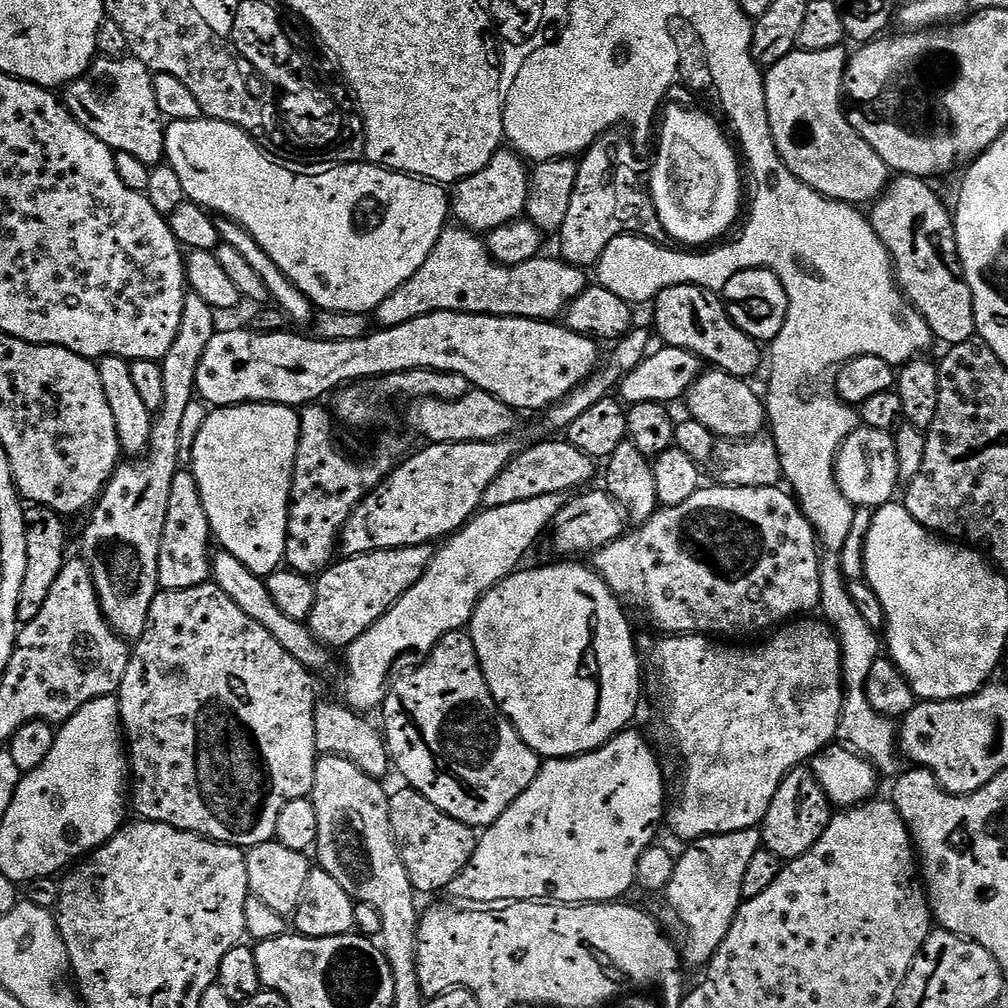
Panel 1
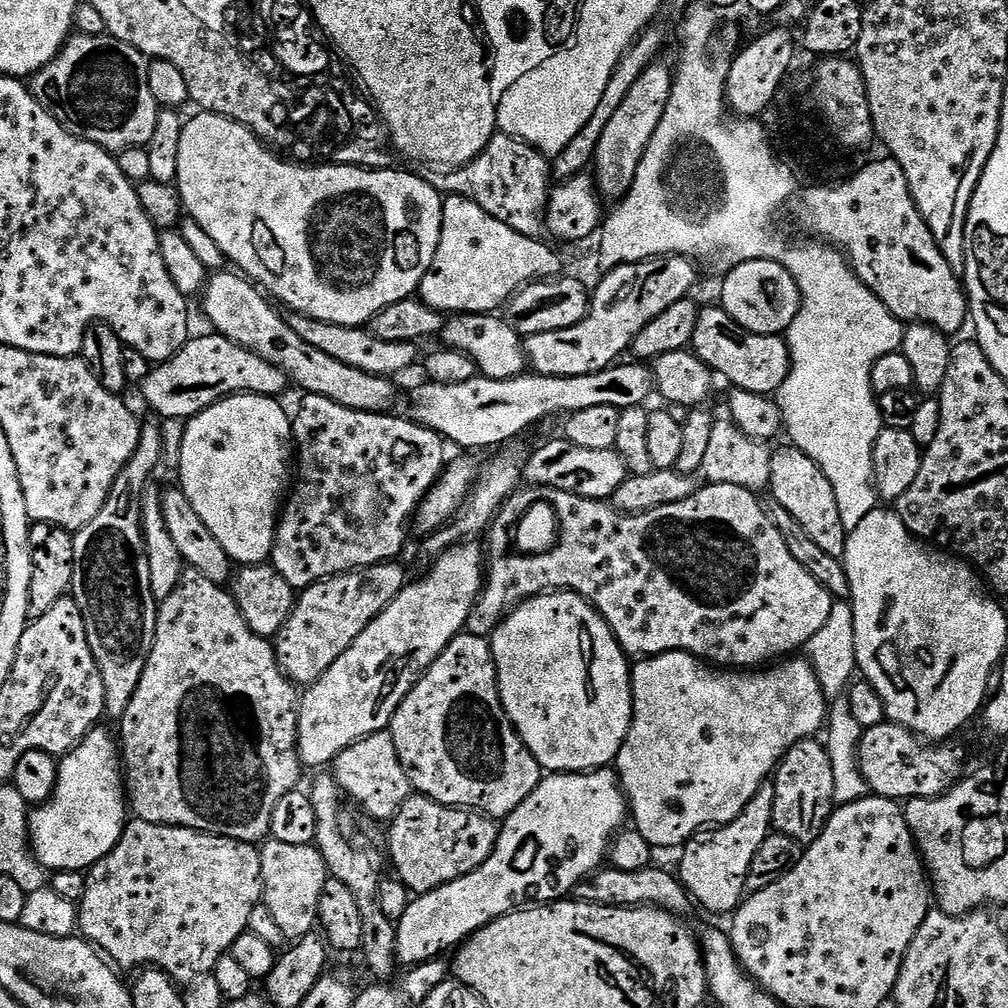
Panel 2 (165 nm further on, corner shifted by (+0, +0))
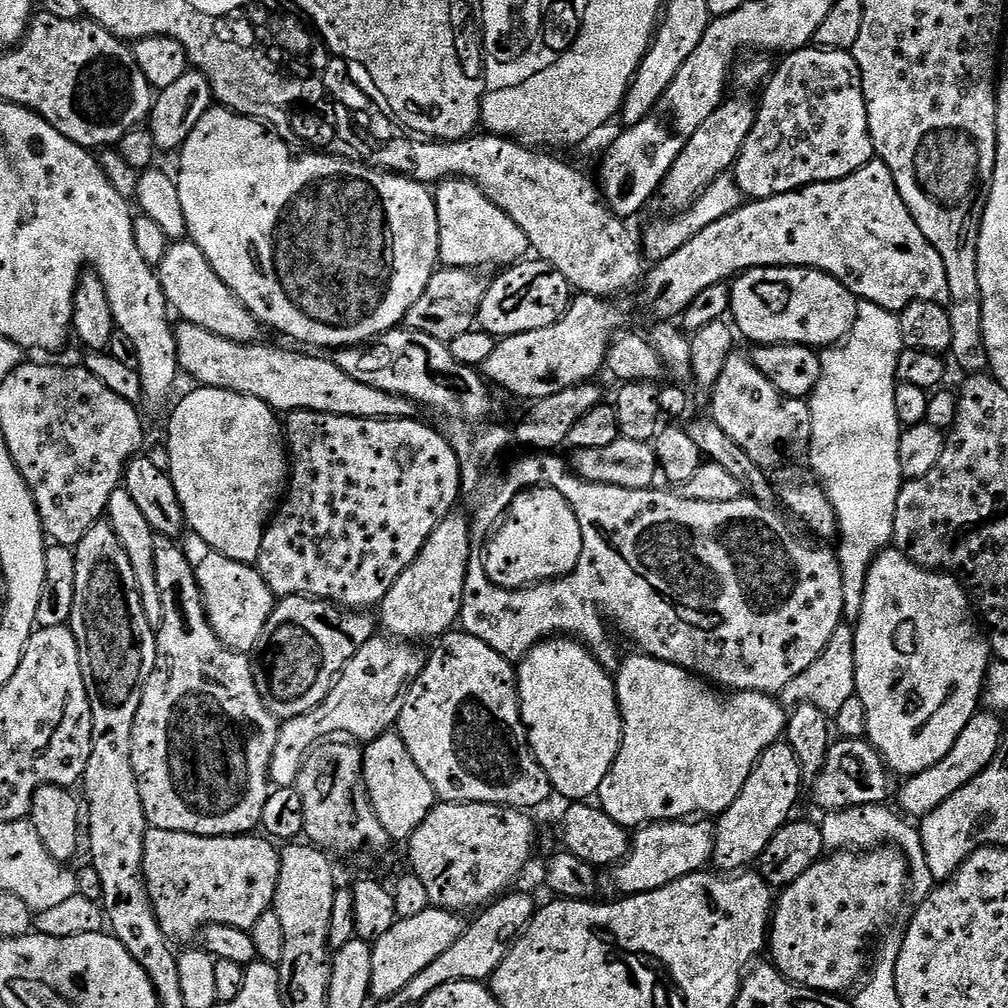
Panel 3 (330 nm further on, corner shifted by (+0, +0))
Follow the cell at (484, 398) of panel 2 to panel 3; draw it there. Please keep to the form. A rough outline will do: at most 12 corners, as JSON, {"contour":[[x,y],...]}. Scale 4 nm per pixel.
{"contour":[[183,322],[180,367],[197,385],[277,413],[417,415],[331,359],[239,344]]}

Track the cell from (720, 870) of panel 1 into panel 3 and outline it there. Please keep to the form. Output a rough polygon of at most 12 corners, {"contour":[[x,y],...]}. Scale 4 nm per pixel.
{"contour":[[787,742],[758,758],[715,821],[711,863],[755,865],[805,784]]}

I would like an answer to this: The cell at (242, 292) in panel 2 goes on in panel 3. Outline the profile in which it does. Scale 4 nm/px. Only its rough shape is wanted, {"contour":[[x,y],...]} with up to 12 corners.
{"contour":[[191,239],[158,266],[185,324],[239,344],[260,321],[214,274]]}

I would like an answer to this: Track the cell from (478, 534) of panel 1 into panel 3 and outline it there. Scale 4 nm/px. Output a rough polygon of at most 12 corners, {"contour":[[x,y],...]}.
{"contour":[[368,640],[317,708],[281,723],[268,767],[295,788],[337,734],[395,729],[426,663],[415,643]]}

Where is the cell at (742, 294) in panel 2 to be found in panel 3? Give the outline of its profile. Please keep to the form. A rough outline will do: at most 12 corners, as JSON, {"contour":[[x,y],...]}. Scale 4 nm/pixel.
{"contour":[[750,268],[730,285],[756,346],[824,350],[862,312],[816,268]]}

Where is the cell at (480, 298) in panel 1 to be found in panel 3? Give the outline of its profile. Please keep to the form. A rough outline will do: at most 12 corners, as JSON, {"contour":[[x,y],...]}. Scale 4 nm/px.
{"contour":[[472,180],[434,192],[439,263],[488,270],[530,245]]}

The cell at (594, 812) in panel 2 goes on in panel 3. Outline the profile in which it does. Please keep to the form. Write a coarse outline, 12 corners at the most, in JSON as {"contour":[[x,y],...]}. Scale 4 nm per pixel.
{"contour":[[429,906],[372,944],[383,1002],[450,950],[466,927]]}

